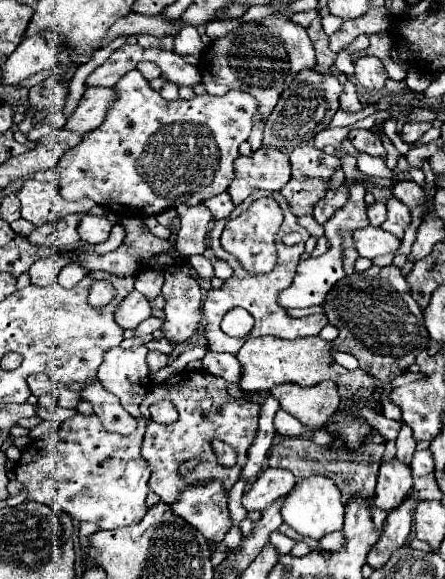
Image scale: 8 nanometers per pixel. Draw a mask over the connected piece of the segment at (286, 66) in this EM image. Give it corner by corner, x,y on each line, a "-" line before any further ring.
267,17
257,25
241,25
227,37
215,39
203,51
197,67
207,93
225,95
231,89
241,89
251,93
259,101
259,113
253,123
253,133
247,139
251,149
257,151
263,143
263,125
277,105
279,95
291,85
301,69
315,67
315,49
305,27
293,23
291,19

